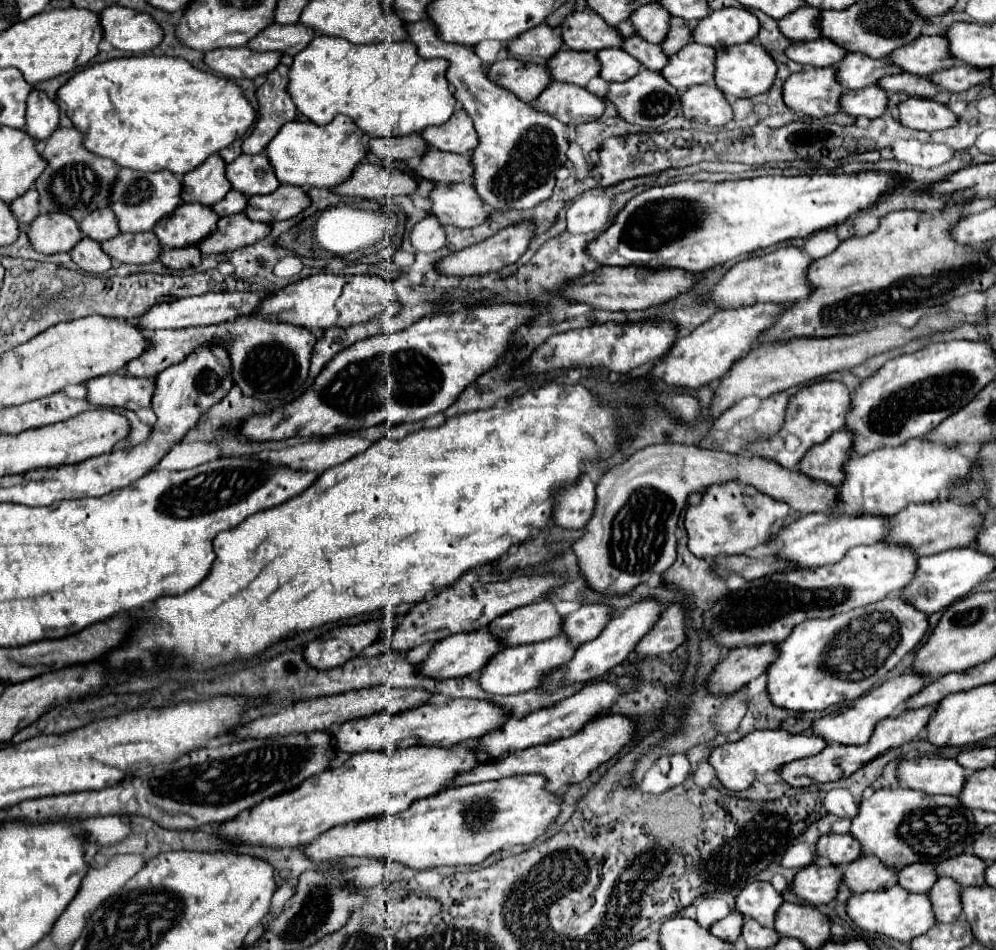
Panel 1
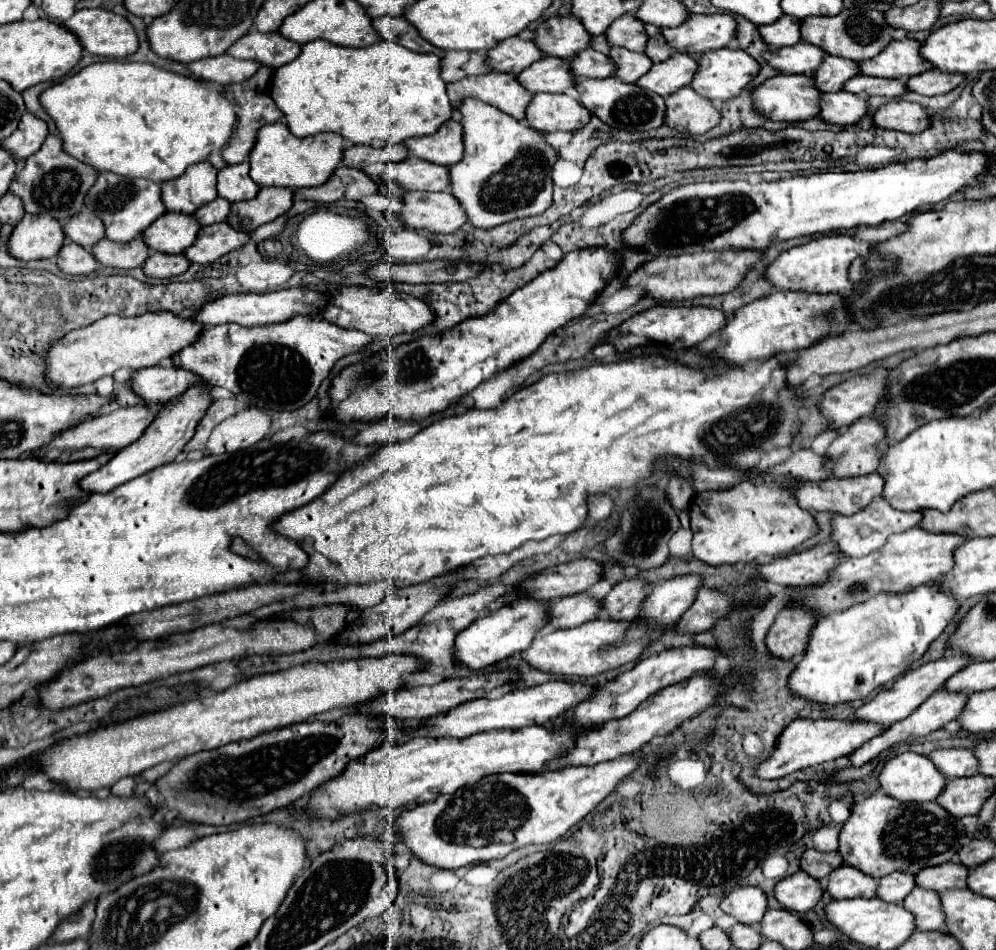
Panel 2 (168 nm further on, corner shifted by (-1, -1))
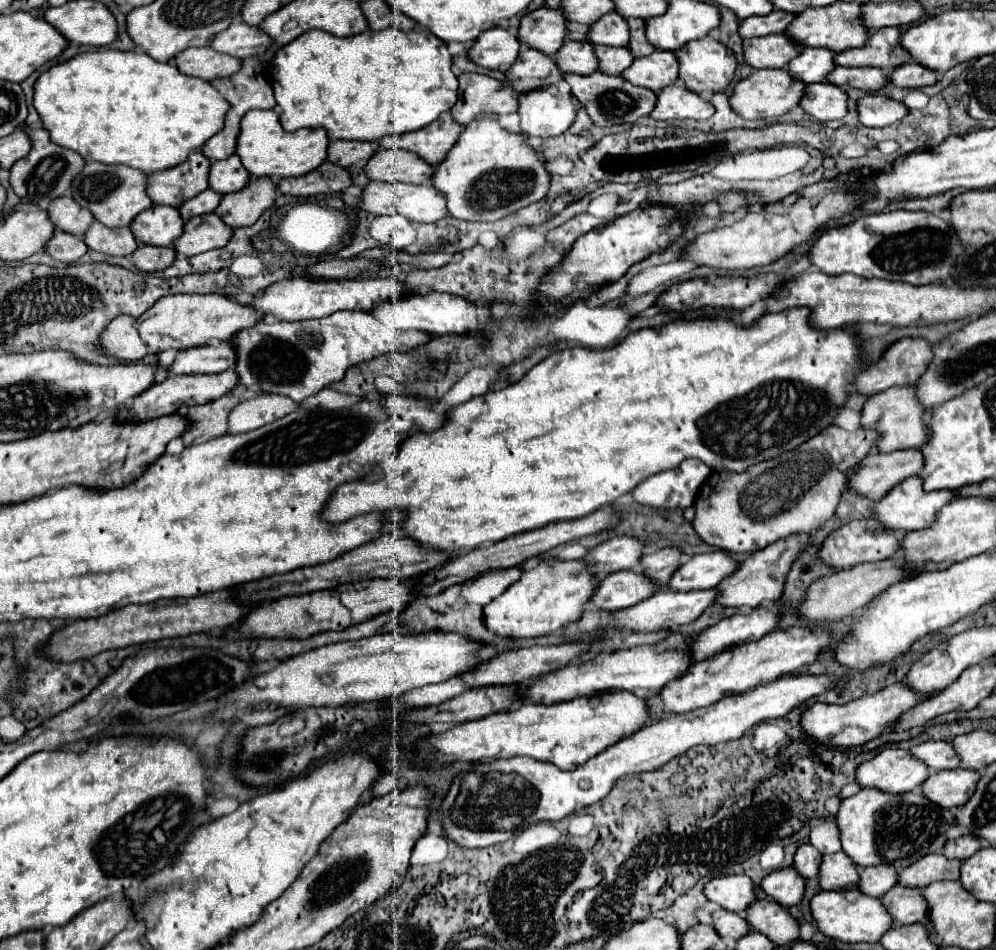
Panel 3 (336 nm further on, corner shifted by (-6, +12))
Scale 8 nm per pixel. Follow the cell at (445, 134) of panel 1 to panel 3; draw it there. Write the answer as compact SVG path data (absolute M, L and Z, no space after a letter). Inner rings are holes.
M447 111L433 123L429 123L423 129L405 133L405 135L395 135L395 137L385 137L381 141L381 147L385 149L407 149L417 155L421 155L427 163L441 163L447 155L447 151L457 143L457 137L461 133L461 125L455 123L451 113Z

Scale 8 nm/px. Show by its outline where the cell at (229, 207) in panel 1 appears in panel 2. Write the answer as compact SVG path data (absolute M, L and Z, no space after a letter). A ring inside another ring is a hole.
M220 196L214 198L212 202L204 204L202 208L196 210L196 214L192 214L202 226L208 226L208 224L216 224L216 222L224 222L226 216L228 216L228 210L230 210L230 202L228 200L222 200Z

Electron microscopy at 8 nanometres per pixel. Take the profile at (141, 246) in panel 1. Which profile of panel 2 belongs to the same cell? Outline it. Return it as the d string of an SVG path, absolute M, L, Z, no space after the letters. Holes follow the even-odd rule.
M140 236L130 240L130 242L124 242L124 244L102 238L100 242L94 244L92 254L102 266L130 270L130 268L142 266L144 260L150 256L150 250L144 248L144 242Z

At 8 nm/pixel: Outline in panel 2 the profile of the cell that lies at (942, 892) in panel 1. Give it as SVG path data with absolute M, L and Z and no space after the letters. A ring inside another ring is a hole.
M914 888L906 898L904 898L904 908L914 914L916 920L916 930L932 932L932 930L942 930L944 926L944 912L940 906L940 894L924 888Z

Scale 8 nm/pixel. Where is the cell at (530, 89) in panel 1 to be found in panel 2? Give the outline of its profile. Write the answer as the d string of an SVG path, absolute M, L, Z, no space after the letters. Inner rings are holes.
M488 72L448 84L448 98L454 110L462 106L464 98L476 98L508 116L516 116L516 120L524 120L524 110L530 104L532 94L518 84L516 76Z

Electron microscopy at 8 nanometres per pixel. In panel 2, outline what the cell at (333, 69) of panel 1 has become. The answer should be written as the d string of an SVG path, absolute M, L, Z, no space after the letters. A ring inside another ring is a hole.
M312 40L302 46L296 60L280 66L272 78L270 96L284 114L290 134L304 138L318 132L334 132L352 144L386 148L402 144L414 136L426 136L438 130L452 116L446 96L446 82L440 78L440 58L436 54L418 54L400 44L378 40L366 48L344 48L324 40Z

